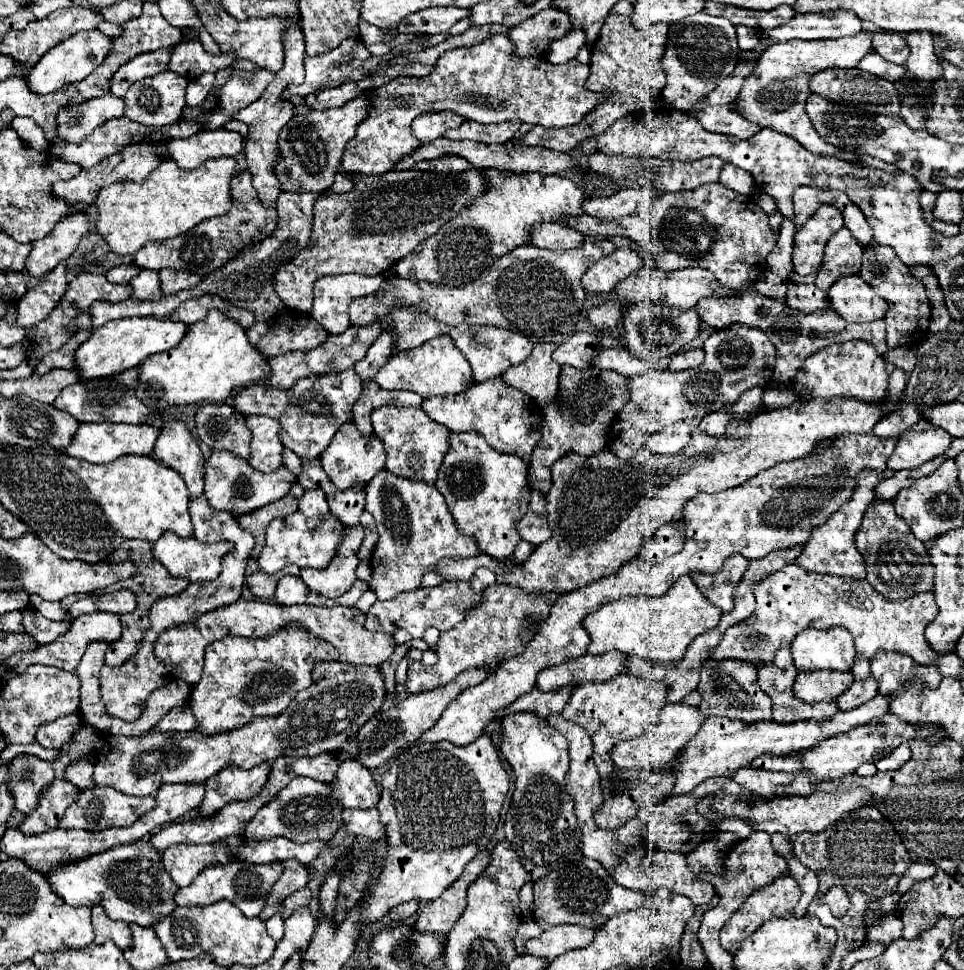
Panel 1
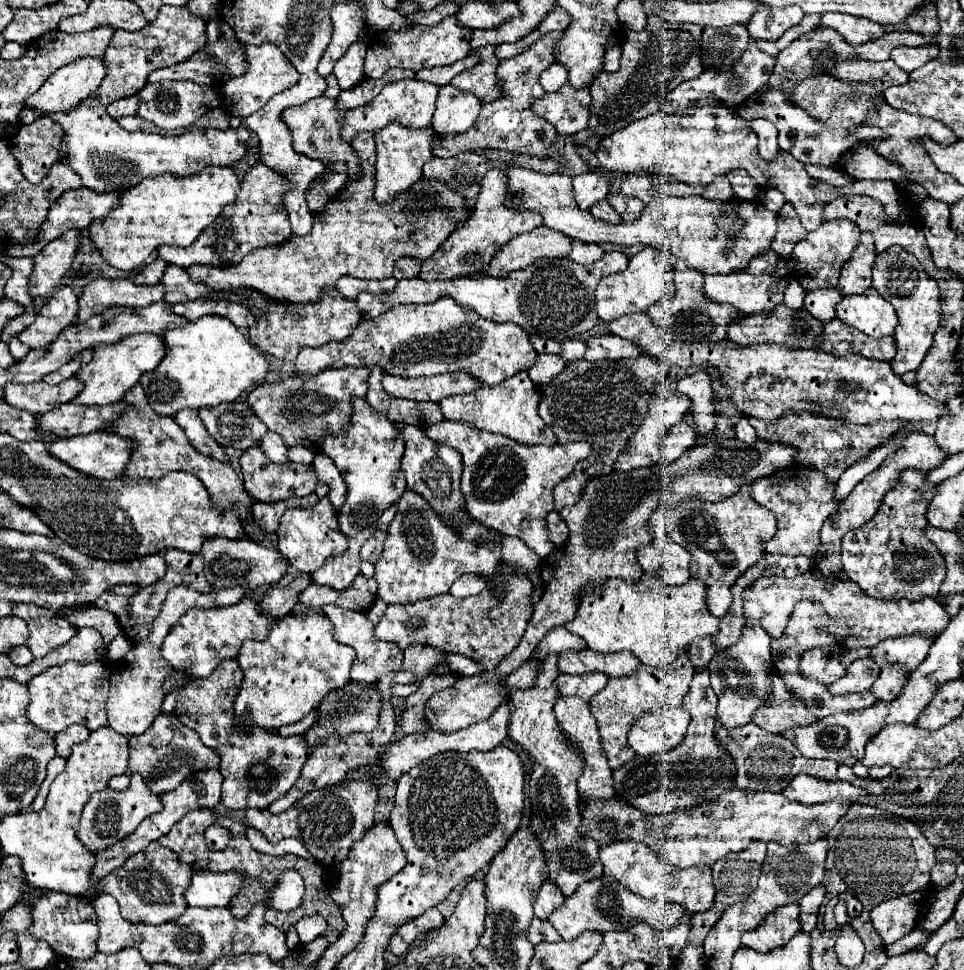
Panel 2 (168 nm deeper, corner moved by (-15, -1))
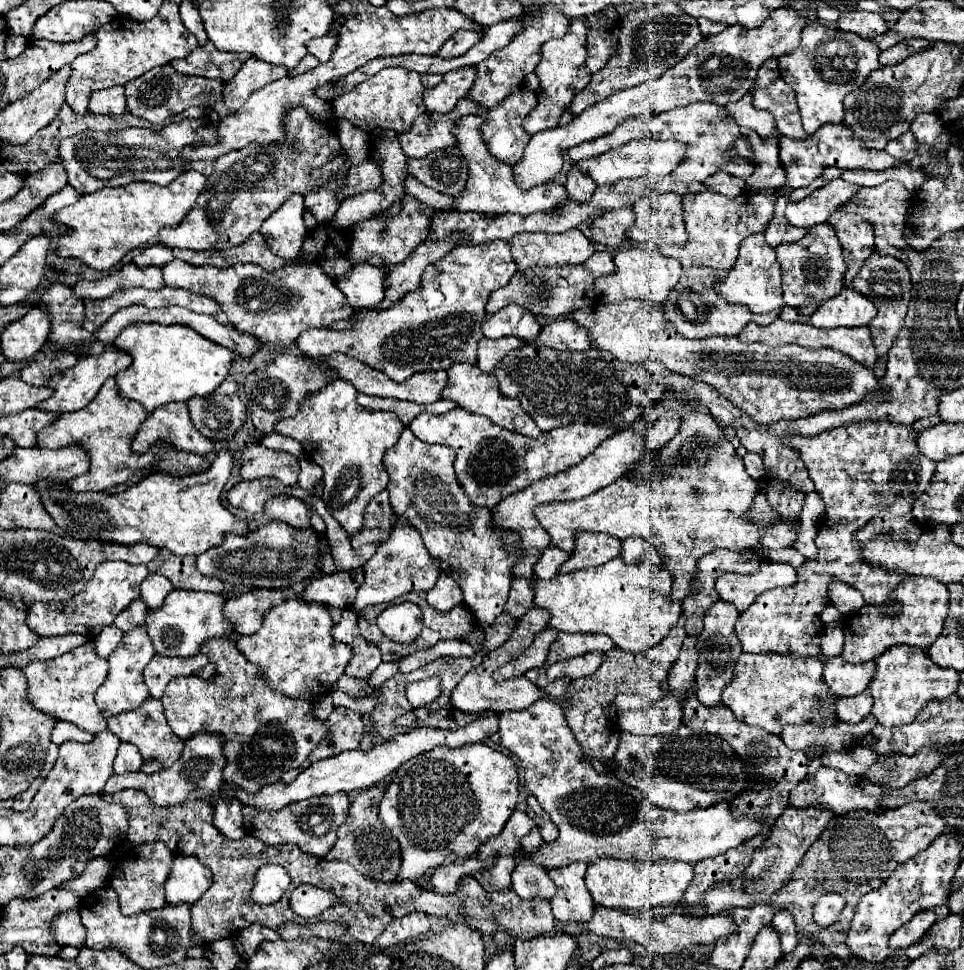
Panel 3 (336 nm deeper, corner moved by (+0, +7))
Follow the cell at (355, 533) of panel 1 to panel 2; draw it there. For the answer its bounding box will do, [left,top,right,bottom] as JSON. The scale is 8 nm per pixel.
[311,399,405,591]

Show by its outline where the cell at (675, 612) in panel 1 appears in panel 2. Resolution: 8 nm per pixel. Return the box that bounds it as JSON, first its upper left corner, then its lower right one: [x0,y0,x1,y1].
[565,575,719,665]

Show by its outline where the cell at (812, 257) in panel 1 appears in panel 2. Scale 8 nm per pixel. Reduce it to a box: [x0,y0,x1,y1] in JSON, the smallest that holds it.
[793,219,861,291]

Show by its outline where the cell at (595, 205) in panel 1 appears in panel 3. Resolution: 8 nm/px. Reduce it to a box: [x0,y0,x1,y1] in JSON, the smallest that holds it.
[566,169,596,203]

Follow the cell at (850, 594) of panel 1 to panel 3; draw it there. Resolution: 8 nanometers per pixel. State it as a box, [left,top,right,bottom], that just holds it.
[716,561,796,613]

